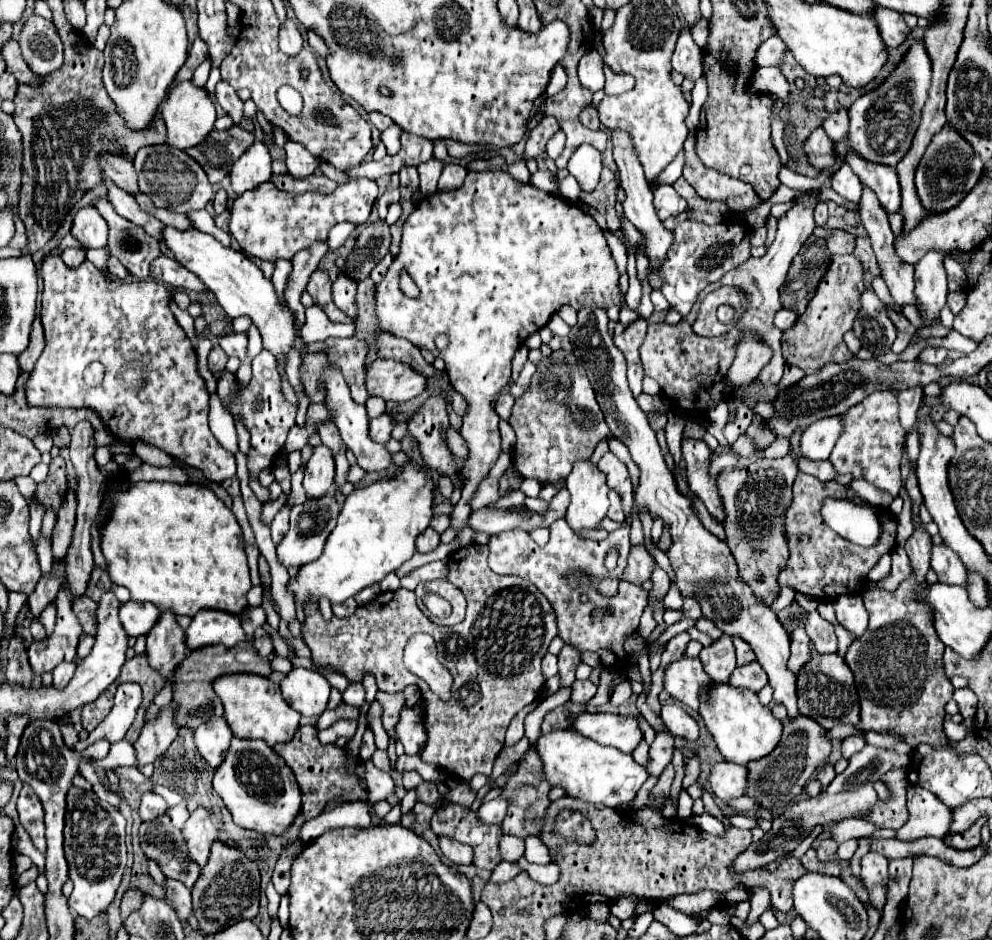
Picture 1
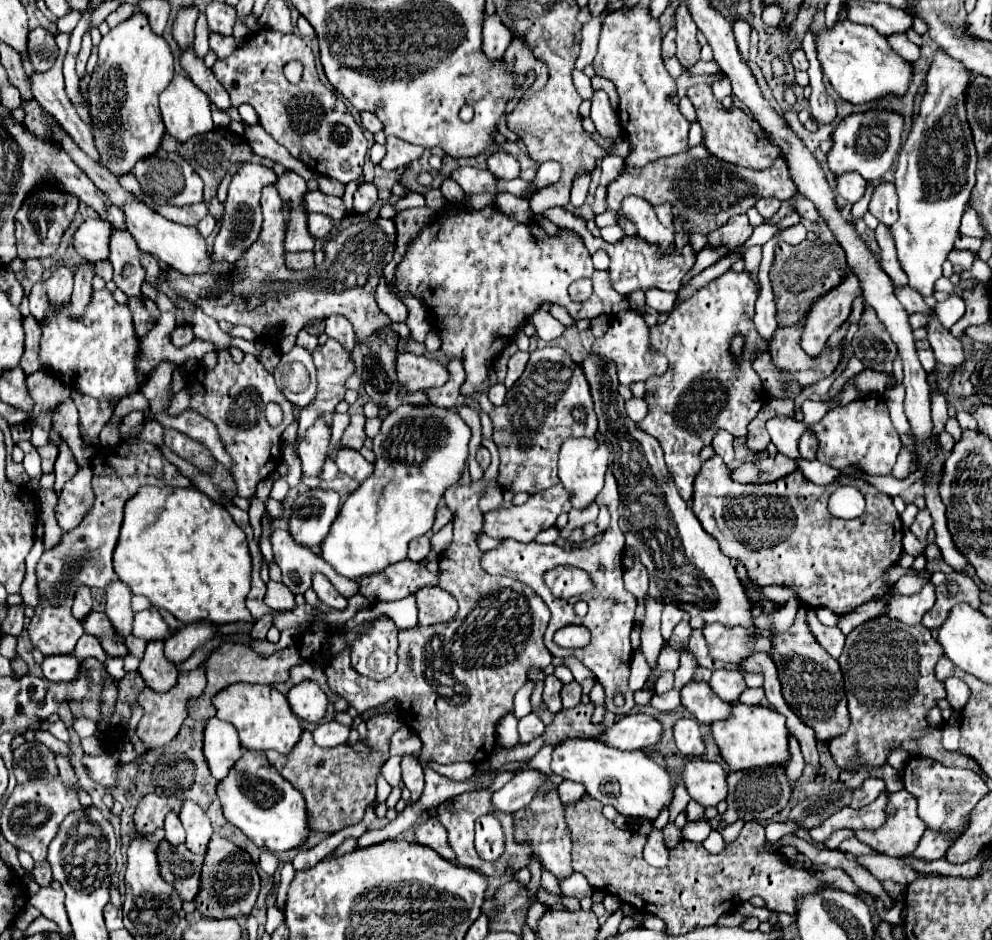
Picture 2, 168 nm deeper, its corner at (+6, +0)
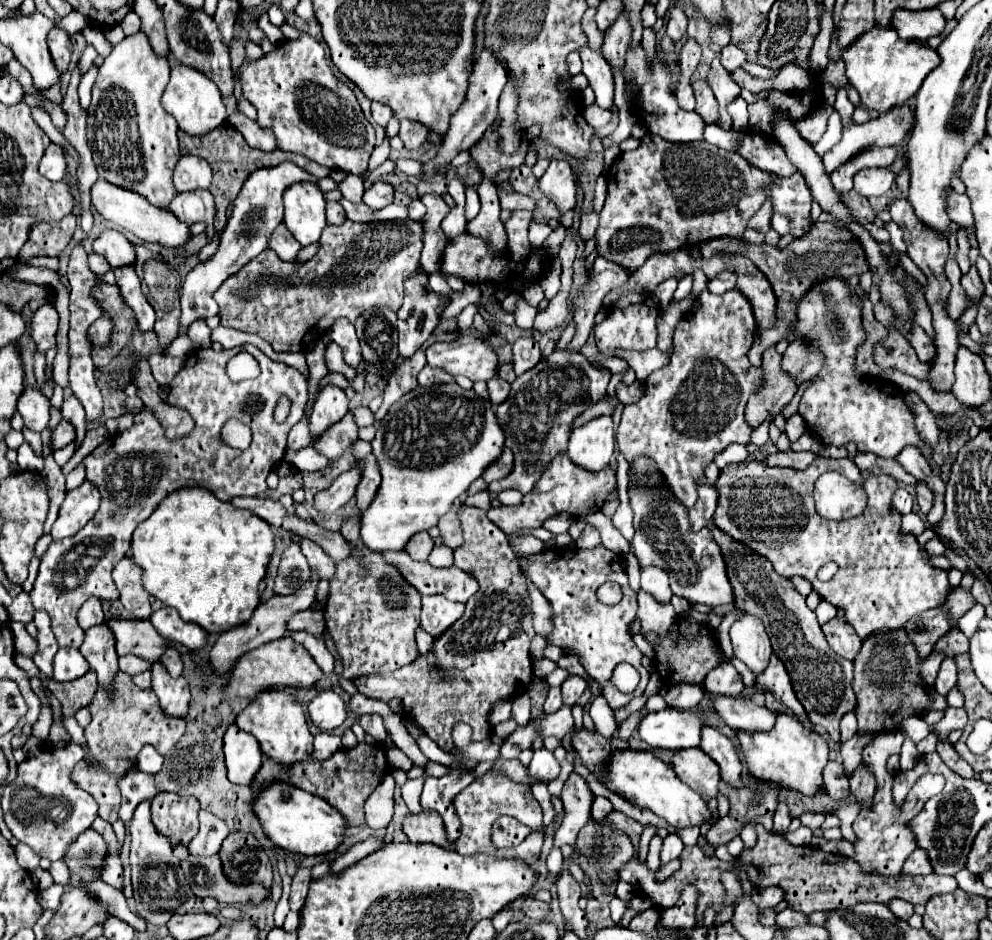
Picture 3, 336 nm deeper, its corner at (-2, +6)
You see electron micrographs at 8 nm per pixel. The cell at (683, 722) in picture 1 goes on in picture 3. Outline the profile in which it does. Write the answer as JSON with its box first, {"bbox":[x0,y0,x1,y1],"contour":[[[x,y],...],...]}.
{"bbox":[700,726,742,786],"contour":[[[702,726],[700,730],[700,748],[712,758],[716,760],[716,764],[720,766],[720,774],[722,780],[726,780],[732,786],[742,786],[740,774],[742,774],[742,764],[738,758],[738,750],[736,746],[718,730],[710,728],[710,726]]]}

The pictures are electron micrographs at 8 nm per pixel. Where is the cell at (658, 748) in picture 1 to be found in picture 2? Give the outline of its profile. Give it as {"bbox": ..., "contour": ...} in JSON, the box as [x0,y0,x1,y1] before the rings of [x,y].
{"bbox":[642,594,664,672],"contour":[[[644,594],[644,606],[646,606],[646,618],[642,622],[642,652],[652,668],[652,672],[656,672],[656,660],[658,654],[664,646],[664,638],[660,634],[660,614],[664,604],[660,604],[660,600],[652,600],[650,596]]]}

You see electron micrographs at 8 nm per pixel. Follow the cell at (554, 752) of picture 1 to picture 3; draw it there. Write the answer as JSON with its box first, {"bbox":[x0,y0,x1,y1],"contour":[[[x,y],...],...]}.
{"bbox":[600,748,714,828],"contour":[[[634,748],[612,750],[610,756],[606,758],[600,782],[614,794],[620,794],[628,804],[648,808],[674,828],[700,826],[706,820],[714,820],[712,814],[708,812],[706,800],[702,800],[700,794],[696,794],[690,786],[686,786],[680,778],[676,778],[674,770],[666,762],[662,762],[652,750],[634,750]]]}

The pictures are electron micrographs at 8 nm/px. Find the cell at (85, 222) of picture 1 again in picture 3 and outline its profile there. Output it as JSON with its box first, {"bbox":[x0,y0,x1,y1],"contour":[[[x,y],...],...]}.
{"bbox":[92,228,136,268],"contour":[[[112,228],[102,230],[102,234],[94,240],[92,246],[94,246],[94,252],[104,256],[112,268],[128,266],[128,264],[136,262],[134,248],[132,248],[130,240],[118,230],[112,230]]]}

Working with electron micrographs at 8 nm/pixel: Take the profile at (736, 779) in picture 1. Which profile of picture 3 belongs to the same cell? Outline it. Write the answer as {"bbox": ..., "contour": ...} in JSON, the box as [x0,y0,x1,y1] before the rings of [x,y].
{"bbox":[672,748,720,800],"contour":[[[686,748],[674,754],[672,768],[684,784],[688,784],[694,792],[698,792],[704,800],[710,800],[718,794],[720,784],[720,768],[708,754],[700,748]]]}

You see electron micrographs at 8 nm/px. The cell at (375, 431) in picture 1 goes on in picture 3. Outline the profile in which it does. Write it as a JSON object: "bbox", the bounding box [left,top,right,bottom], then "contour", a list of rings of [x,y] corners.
{"bbox":[314,412,358,460],"contour":[[[348,412],[336,426],[332,426],[332,430],[326,430],[326,434],[322,434],[322,438],[314,442],[314,448],[326,458],[334,460],[350,452],[356,440],[358,440],[358,424],[354,422],[354,416]]]}

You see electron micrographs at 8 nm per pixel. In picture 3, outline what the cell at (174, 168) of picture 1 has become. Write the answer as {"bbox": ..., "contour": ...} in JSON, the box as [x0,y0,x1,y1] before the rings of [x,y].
{"bbox":[172,156,212,192],"contour":[[[180,156],[174,176],[172,176],[174,188],[178,192],[192,192],[198,188],[210,188],[212,184],[212,170],[208,162],[200,156]]]}

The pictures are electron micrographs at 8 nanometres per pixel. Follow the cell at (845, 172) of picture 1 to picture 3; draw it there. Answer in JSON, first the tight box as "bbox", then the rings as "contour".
{"bbox":[854,168,896,196],"contour":[[[864,168],[854,176],[854,190],[860,196],[880,196],[890,190],[896,174],[880,168]]]}

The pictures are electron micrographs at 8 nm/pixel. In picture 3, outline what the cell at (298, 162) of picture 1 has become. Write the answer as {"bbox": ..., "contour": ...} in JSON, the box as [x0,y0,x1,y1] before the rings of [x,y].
{"bbox":[284,182,326,246],"contour":[[[296,182],[284,190],[284,224],[302,246],[320,240],[326,226],[326,200],[316,184]]]}

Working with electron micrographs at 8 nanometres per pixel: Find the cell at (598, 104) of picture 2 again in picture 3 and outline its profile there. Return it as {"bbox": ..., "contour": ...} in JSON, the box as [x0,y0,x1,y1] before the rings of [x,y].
{"bbox":[580,48,614,108],"contour":[[[590,48],[580,50],[580,58],[584,64],[584,74],[590,80],[590,88],[596,94],[596,104],[602,108],[612,108],[614,104],[614,78],[610,72],[608,62],[600,52]]]}

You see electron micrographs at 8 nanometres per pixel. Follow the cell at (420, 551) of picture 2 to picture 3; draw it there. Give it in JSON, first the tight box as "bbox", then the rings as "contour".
{"bbox":[406,532,434,560],"contour":[[[420,532],[420,534],[412,536],[412,540],[406,546],[406,552],[416,560],[426,560],[428,554],[432,552],[432,548],[434,548],[434,540],[430,538],[430,534],[428,532]]]}

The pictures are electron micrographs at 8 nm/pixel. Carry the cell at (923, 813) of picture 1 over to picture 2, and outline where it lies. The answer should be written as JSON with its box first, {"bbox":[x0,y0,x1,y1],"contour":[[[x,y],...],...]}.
{"bbox":[854,792,926,856],"contour":[[[910,792],[888,794],[886,822],[878,830],[854,830],[856,838],[886,856],[908,856],[920,842],[926,826],[916,814],[916,798]]]}

